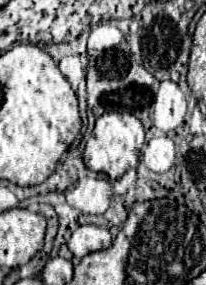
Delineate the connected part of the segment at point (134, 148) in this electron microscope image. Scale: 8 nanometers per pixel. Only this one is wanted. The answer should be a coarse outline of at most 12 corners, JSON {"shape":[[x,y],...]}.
{"shape":[[134,113],[96,119],[84,165],[108,179],[138,165],[145,130]]}

